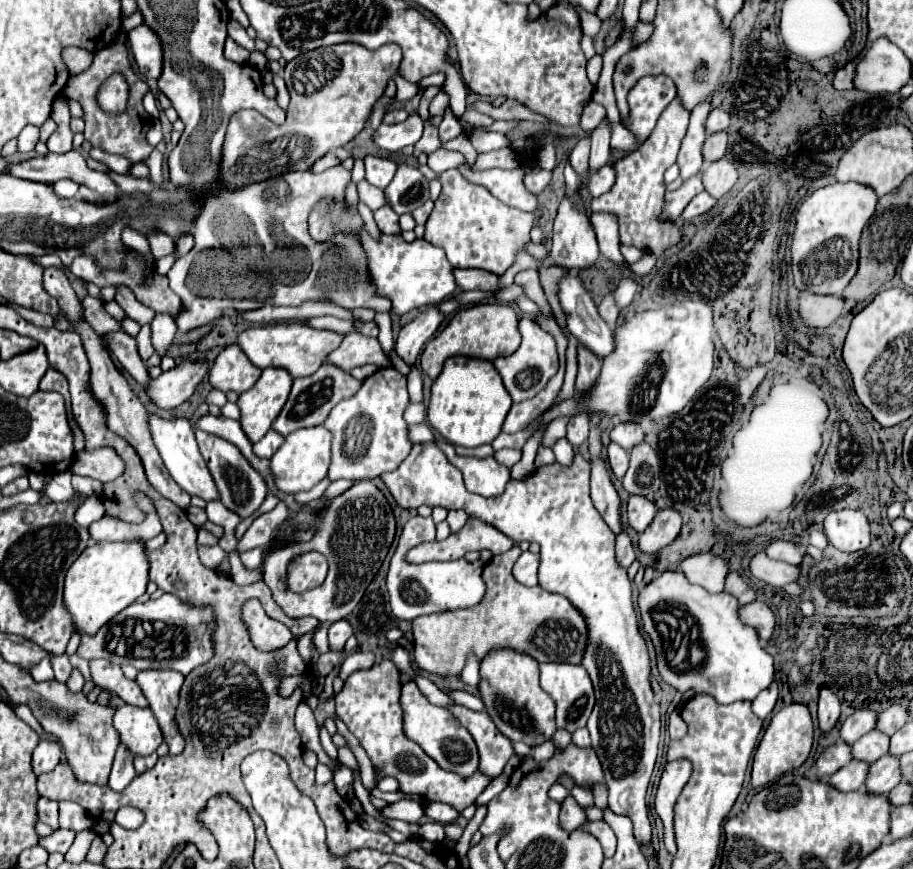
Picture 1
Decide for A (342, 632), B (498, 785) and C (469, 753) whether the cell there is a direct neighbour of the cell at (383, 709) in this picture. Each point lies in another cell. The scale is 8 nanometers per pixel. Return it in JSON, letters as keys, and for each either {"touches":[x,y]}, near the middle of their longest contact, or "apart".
{"A":"apart","B":{"touches":[482,791]},"C":{"touches":[421,746]}}

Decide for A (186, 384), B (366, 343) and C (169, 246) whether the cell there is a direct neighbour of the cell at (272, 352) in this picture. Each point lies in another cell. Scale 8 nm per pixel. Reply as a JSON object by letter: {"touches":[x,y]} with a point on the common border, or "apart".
{"A":"apart","B":{"touches":[333,349]},"C":"apart"}

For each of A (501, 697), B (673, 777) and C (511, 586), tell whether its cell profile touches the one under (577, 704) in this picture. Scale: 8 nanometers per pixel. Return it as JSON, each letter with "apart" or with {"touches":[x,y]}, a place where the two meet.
{"A":{"touches":[549,695]},"B":"apart","C":{"touches":[559,662]}}

